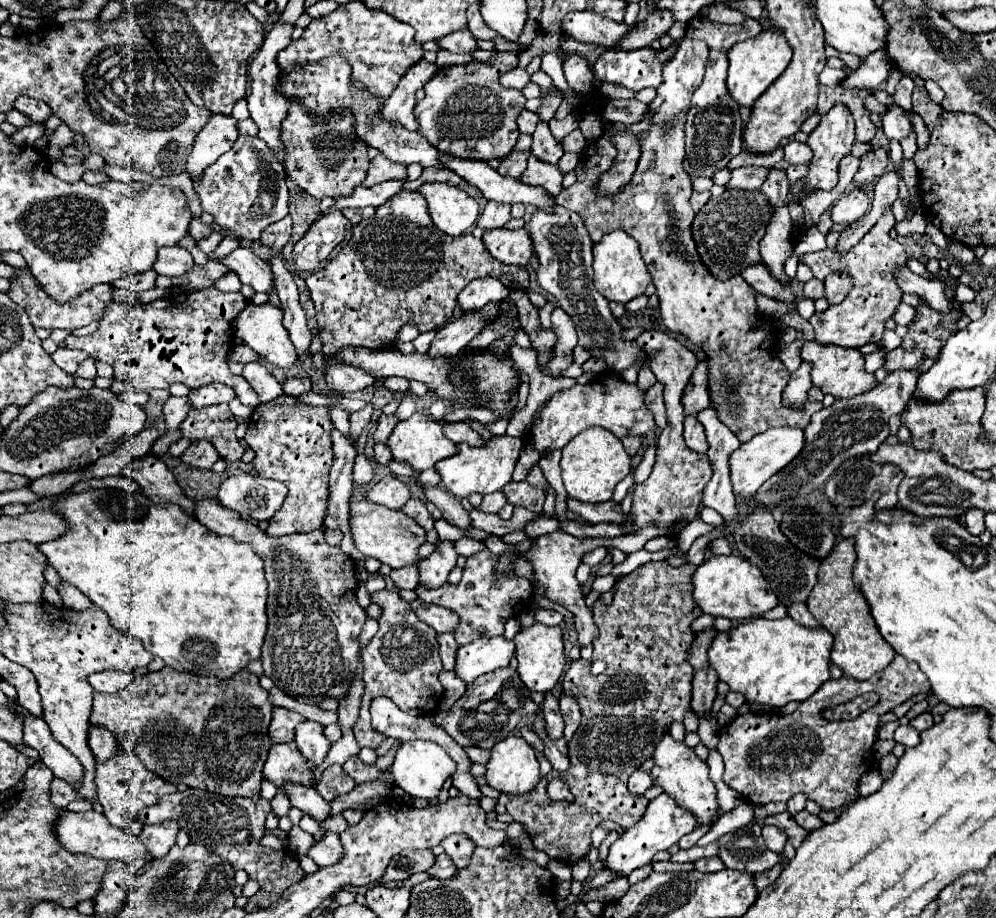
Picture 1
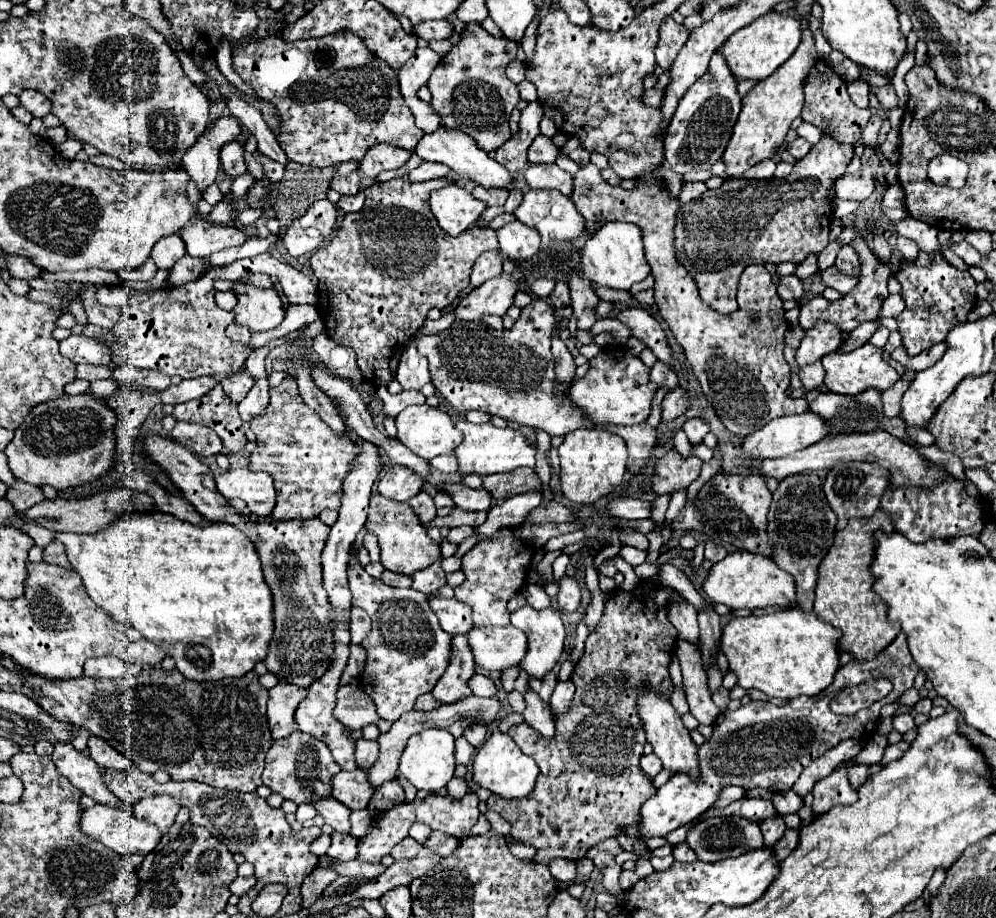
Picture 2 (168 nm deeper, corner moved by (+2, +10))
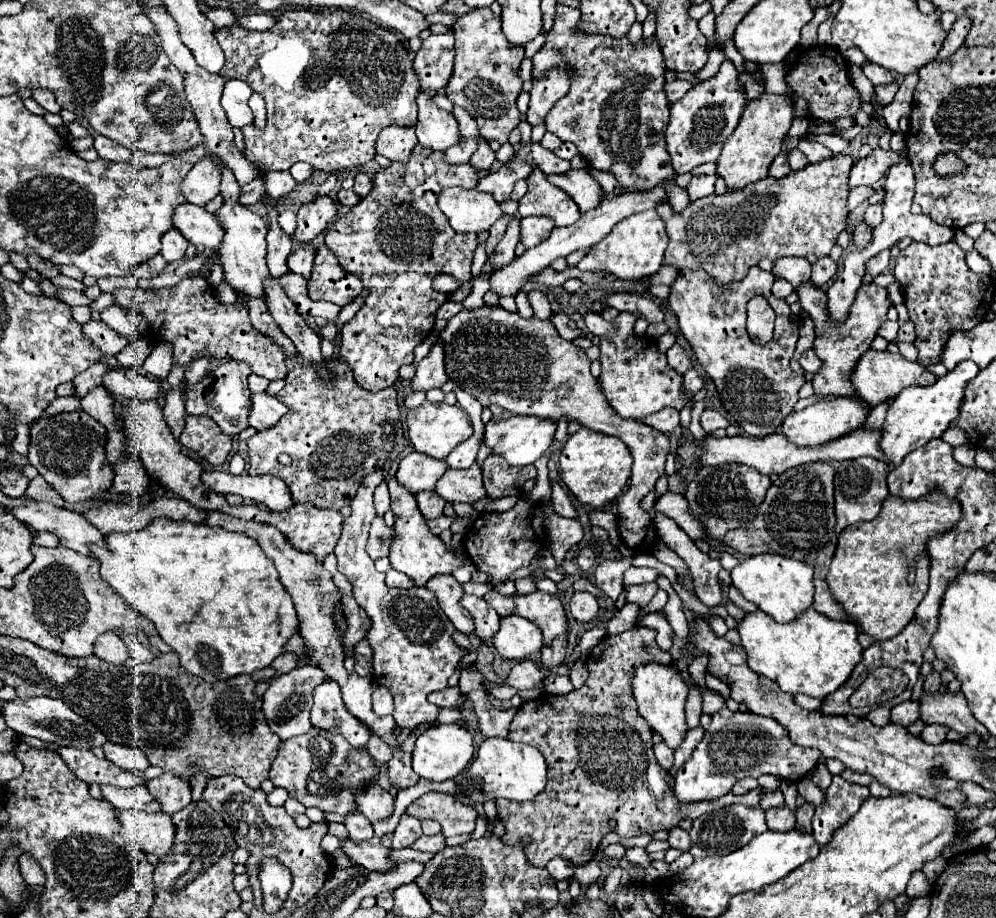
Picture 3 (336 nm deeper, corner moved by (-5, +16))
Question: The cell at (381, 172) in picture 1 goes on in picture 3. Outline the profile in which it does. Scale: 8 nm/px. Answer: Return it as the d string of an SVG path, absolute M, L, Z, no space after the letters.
M386 126L380 132L376 150L378 154L386 156L388 160L396 160L396 162L408 162L410 160L410 152L412 148L418 144L418 138L414 136L414 128L412 126Z

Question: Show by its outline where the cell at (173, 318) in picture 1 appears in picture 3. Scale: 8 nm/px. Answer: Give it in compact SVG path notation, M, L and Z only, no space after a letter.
M196 276L186 278L176 286L162 288L162 290L132 290L122 288L114 292L116 304L134 308L148 318L152 330L160 332L160 338L170 340L174 346L174 362L178 368L186 370L190 360L200 358L200 350L210 352L212 362L224 360L242 360L250 364L252 372L264 376L268 380L284 380L286 378L286 362L284 352L280 346L270 342L264 334L252 328L248 320L248 308L238 300L236 304L222 304L216 298L214 288L208 280Z

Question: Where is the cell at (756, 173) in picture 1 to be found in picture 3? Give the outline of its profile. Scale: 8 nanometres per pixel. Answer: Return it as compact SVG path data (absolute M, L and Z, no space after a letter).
M780 152L780 154L774 158L772 166L770 166L770 176L772 176L772 178L782 178L782 176L788 176L790 172L792 172L792 170L790 170L790 166L788 166L788 158L786 158L784 152Z

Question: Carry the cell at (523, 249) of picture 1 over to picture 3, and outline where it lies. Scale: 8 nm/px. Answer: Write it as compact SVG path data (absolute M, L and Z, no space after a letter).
M546 216L522 218L522 238L520 238L520 242L526 248L538 246L542 240L546 240L550 236L552 228L554 228L554 220L546 218Z

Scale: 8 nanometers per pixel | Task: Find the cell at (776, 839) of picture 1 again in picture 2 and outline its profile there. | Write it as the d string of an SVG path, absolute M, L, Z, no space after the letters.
M775 816L775 818L765 818L761 824L761 832L763 832L763 838L765 838L765 846L775 846L775 842L785 834L787 826L783 822L781 816Z

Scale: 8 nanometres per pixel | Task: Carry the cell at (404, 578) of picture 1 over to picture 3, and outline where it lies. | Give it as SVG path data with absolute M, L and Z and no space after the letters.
M392 568L386 572L386 586L388 588L410 588L414 584L410 578L402 576L402 572L394 572Z

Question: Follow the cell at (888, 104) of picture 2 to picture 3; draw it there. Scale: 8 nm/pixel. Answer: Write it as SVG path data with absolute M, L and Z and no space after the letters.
M864 62L864 64L862 64L862 72L864 72L864 76L866 76L874 86L894 82L892 74L886 72L886 68L882 68L882 66L878 66L878 64L872 64L872 62Z

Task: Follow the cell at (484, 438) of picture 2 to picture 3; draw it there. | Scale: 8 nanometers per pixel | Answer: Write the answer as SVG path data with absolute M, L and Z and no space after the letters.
M510 416L508 420L500 422L488 422L486 424L486 434L484 440L492 448L494 454L500 454L508 460L508 464L514 466L526 466L534 464L552 444L556 432L556 422L554 420L542 420L538 416Z

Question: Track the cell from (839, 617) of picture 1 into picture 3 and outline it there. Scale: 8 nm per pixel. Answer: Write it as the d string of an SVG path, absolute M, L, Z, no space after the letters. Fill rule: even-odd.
M940 490L918 500L888 496L882 512L870 522L850 524L838 536L838 546L828 570L828 586L844 610L858 620L858 628L874 640L888 640L912 620L916 606L928 592L930 560L926 542L950 532L960 520L960 504ZM910 562L916 562L916 582L908 582Z

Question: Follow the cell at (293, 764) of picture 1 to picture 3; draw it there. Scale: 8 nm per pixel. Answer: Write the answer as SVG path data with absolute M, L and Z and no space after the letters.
M312 728L308 734L296 736L282 744L282 752L276 756L270 768L270 780L274 786L288 790L292 798L304 806L316 806L324 812L338 812L342 816L356 808L354 796L380 776L380 768L374 764L366 748L350 746L336 732Z

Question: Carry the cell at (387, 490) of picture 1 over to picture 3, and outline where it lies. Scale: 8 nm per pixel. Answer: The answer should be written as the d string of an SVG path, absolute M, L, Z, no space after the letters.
M410 452L406 458L402 458L396 478L412 494L416 494L420 490L434 490L436 482L442 478L446 470L448 470L446 462L440 462L420 452Z

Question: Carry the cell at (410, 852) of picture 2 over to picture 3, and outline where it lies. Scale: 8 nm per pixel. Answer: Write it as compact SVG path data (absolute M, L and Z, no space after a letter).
M404 814L398 822L398 828L392 834L392 848L400 850L400 848L408 848L414 840L418 840L422 836L422 828L420 828L420 820L412 818L408 814Z

